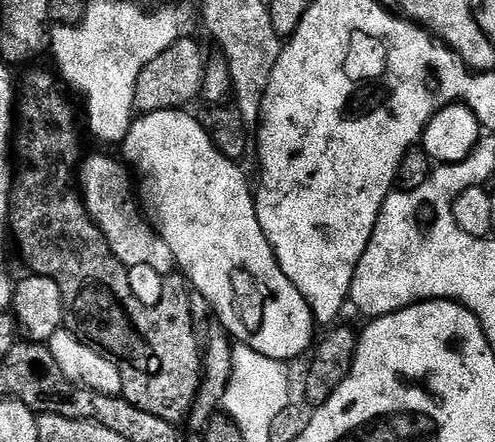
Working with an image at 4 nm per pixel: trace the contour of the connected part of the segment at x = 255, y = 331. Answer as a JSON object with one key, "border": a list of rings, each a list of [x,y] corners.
{"border":[[[183,108],[178,110],[158,110],[152,114],[139,114],[138,117],[132,121],[129,132],[124,136],[121,143],[121,149],[123,149],[121,158],[133,171],[133,182],[137,187],[137,201],[147,221],[154,226],[155,231],[161,236],[161,240],[165,240],[165,244],[169,244],[169,252],[173,252],[176,267],[181,271],[182,277],[187,279],[188,283],[193,287],[194,293],[205,296],[205,300],[209,300],[216,319],[221,323],[228,335],[230,335],[236,343],[261,352],[261,356],[269,356],[270,358],[278,358],[280,360],[290,359],[291,322],[303,322],[306,318],[309,318],[307,298],[301,296],[301,292],[297,292],[293,280],[289,280],[289,276],[285,276],[285,272],[281,272],[281,268],[277,264],[273,248],[269,244],[269,240],[257,220],[253,186],[251,190],[250,184],[247,183],[246,176],[243,175],[242,168],[239,167],[242,165],[234,158],[226,158],[226,156],[215,147],[215,141],[207,135],[207,129],[203,127],[202,121],[200,121],[198,117],[194,118],[193,115],[187,113],[191,112]]]}

